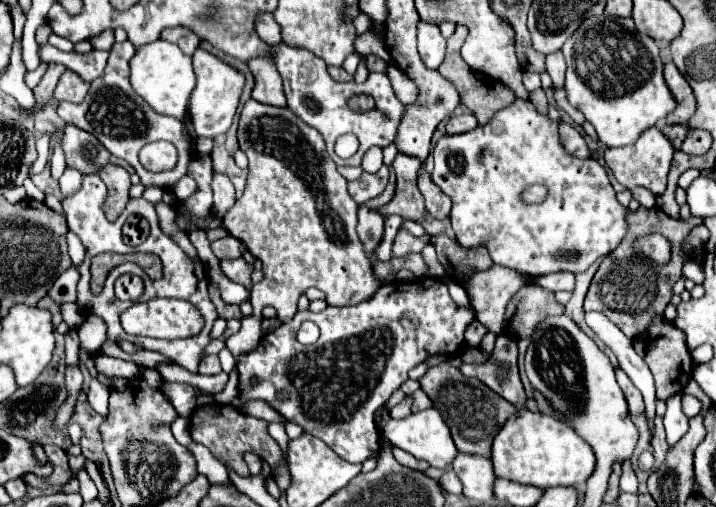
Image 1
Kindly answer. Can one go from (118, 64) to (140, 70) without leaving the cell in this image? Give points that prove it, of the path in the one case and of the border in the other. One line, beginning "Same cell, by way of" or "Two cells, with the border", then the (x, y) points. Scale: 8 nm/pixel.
Two cells, with the border (136, 49), (135, 57), (130, 61), (130, 83), (133, 90), (143, 100), (146, 100), (147, 104), (151, 105), (151, 108), (154, 108)

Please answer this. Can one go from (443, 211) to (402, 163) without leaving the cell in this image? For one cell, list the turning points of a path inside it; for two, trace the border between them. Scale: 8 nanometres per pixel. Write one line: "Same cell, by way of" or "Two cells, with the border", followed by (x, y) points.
Two cells, with the border (424, 166), (418, 171), (418, 187), (421, 191), (421, 194), (423, 195), (427, 213)

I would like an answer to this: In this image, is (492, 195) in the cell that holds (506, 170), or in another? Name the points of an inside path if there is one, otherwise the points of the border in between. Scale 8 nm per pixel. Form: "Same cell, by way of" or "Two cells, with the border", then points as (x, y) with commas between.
Same cell, by way of (498, 182)

